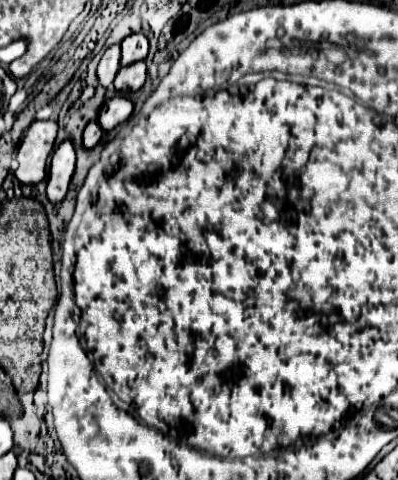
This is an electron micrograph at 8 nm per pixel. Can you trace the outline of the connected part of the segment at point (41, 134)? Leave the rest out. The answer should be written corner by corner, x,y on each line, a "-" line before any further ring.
33,121
17,147
17,179
23,185
37,185
47,175
47,159
57,137
55,121

